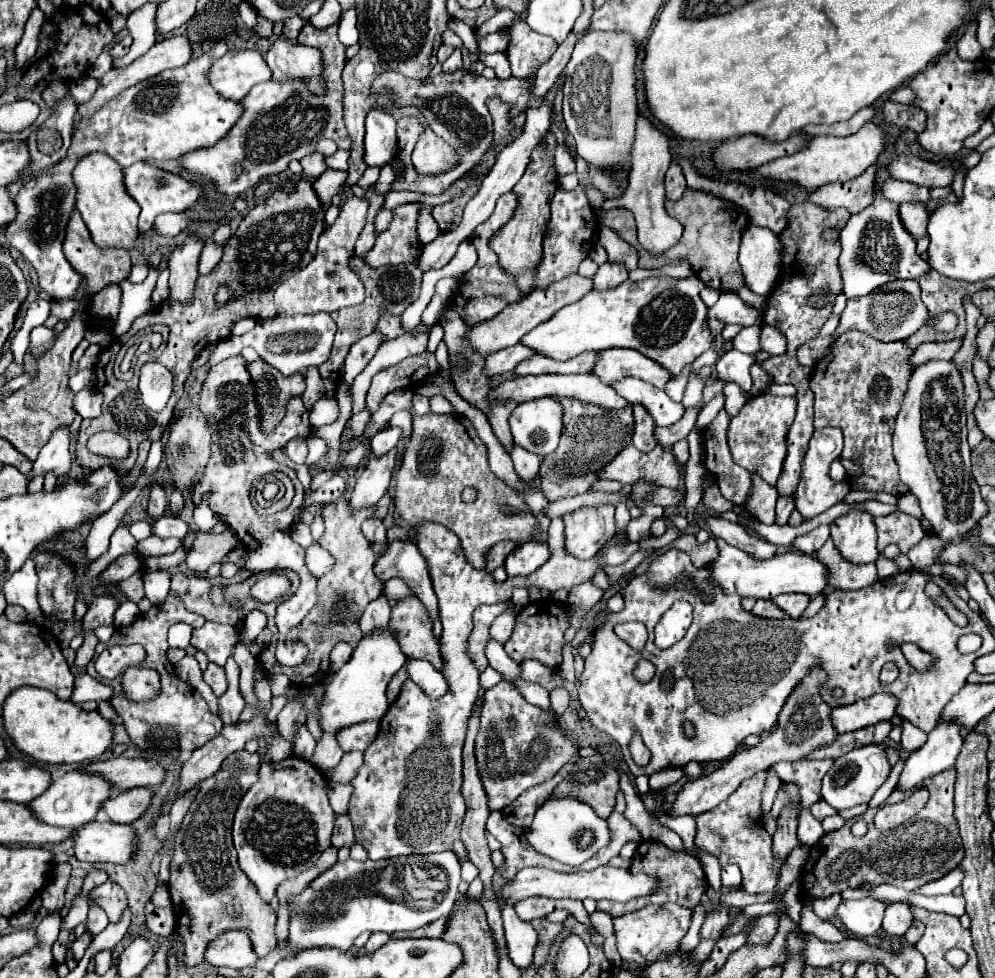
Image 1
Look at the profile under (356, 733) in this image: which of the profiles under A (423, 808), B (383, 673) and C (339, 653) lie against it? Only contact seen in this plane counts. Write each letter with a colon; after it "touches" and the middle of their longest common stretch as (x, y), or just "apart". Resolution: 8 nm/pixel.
A: touches (374, 739)
B: touches (355, 723)
C: apart

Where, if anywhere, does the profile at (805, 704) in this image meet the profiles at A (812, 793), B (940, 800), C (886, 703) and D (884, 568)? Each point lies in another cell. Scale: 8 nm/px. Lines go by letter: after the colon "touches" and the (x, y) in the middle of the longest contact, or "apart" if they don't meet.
A: touches (786, 761)
B: apart
C: touches (832, 723)
D: apart

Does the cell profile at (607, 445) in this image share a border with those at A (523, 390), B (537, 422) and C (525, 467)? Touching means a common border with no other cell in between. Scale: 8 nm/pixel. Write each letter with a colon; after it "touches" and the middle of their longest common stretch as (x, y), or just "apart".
A: touches (592, 404)
B: touches (561, 430)
C: touches (539, 466)

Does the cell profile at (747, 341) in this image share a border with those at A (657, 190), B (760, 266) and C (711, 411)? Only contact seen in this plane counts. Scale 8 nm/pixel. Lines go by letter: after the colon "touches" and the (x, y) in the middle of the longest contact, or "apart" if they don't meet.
A: apart
B: apart
C: apart

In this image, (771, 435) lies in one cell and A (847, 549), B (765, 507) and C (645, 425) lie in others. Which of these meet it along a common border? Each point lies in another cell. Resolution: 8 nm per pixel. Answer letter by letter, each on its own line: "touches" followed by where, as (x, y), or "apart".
A: apart
B: touches (763, 478)
C: apart

